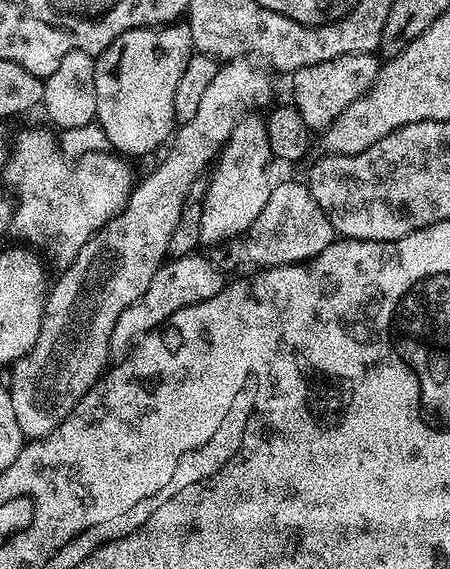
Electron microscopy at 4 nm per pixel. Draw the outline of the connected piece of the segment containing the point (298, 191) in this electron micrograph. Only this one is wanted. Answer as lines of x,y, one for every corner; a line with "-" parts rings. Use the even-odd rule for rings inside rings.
286,179
283,183
275,182
270,188
268,202
264,209
260,209
260,217
252,221
249,231
244,236
248,249
248,260
251,264
259,263
259,268
283,267
289,263
304,263
307,259
316,257
328,249
328,245
335,242
334,226
328,221
324,209
316,205
316,197
312,197
309,186
305,182
297,183
294,179

